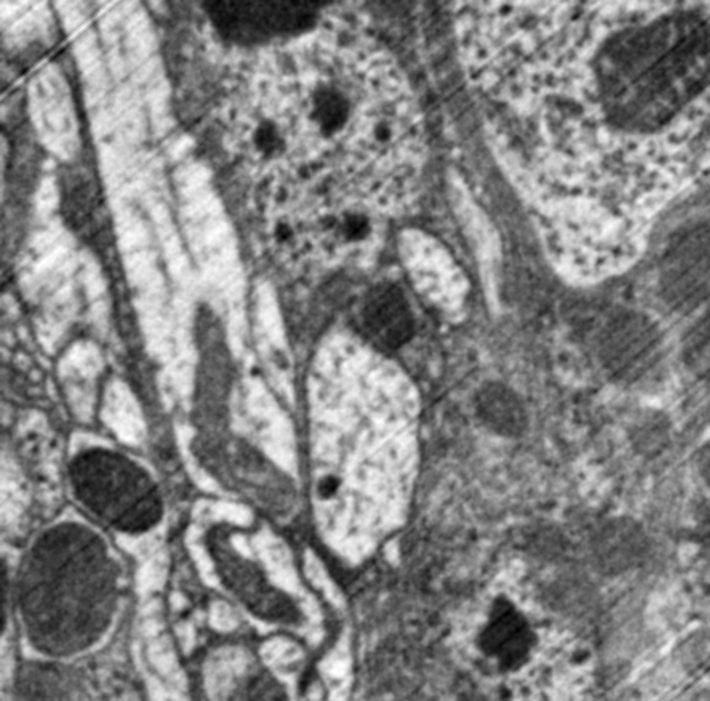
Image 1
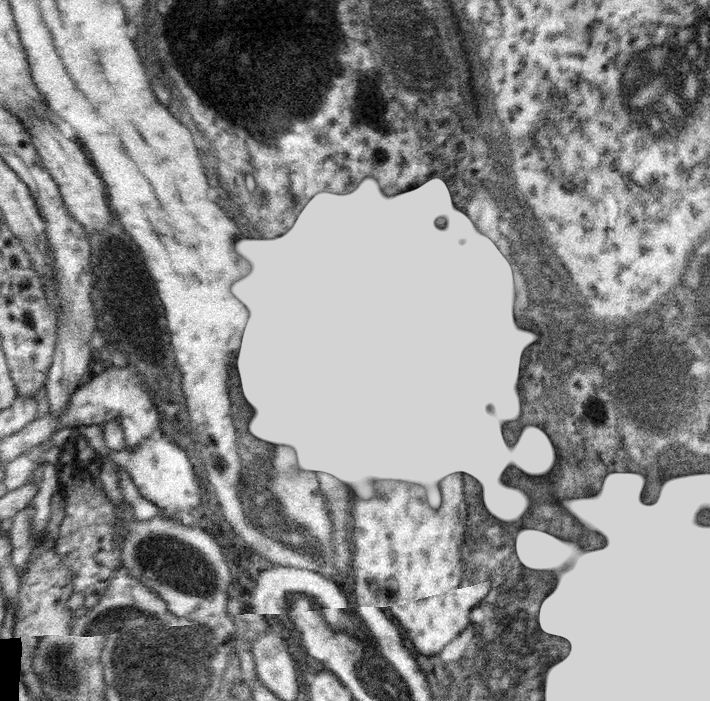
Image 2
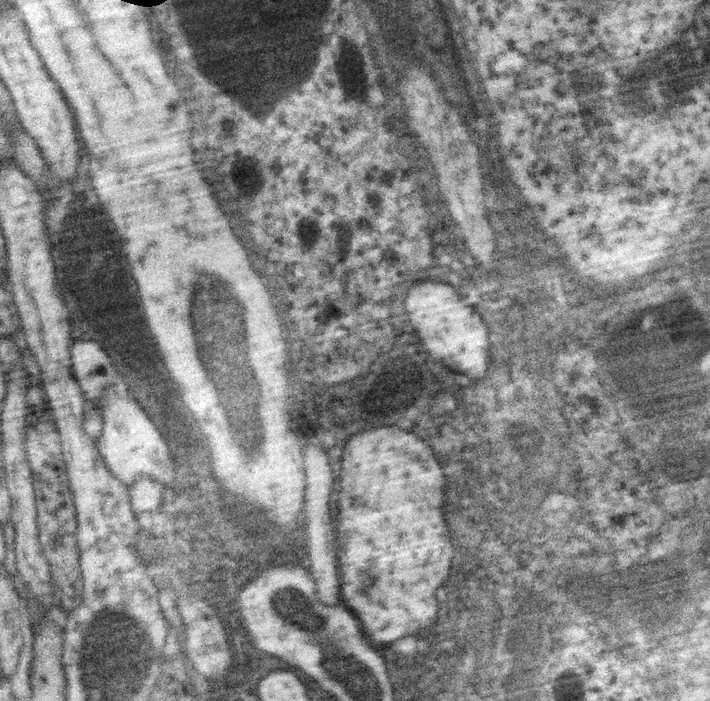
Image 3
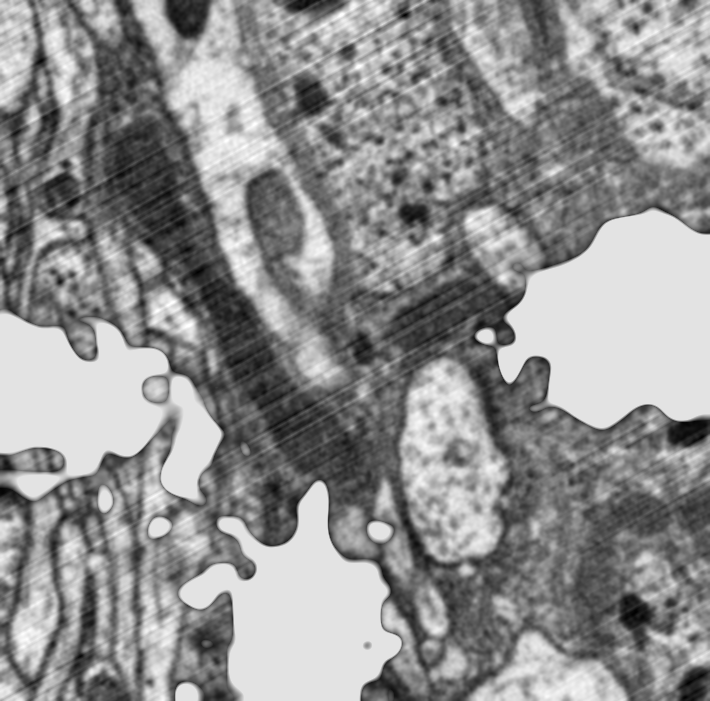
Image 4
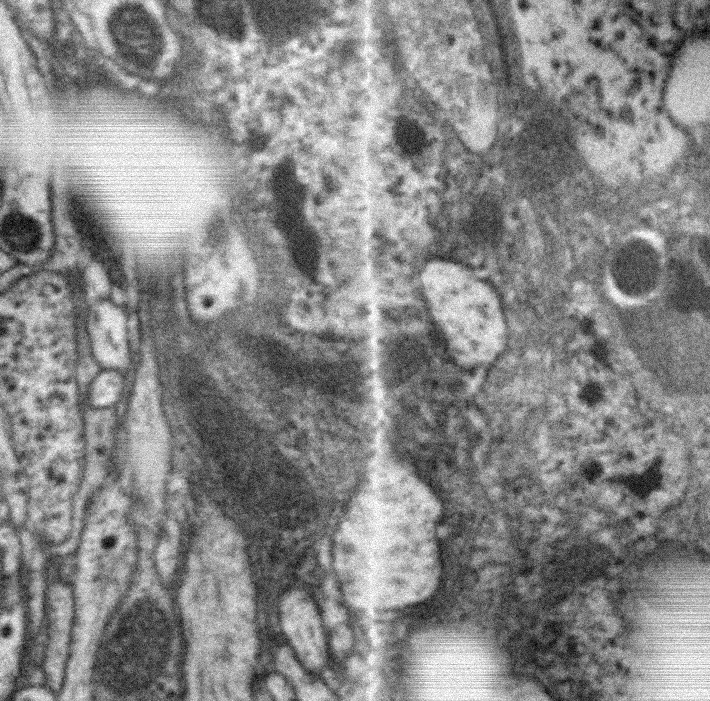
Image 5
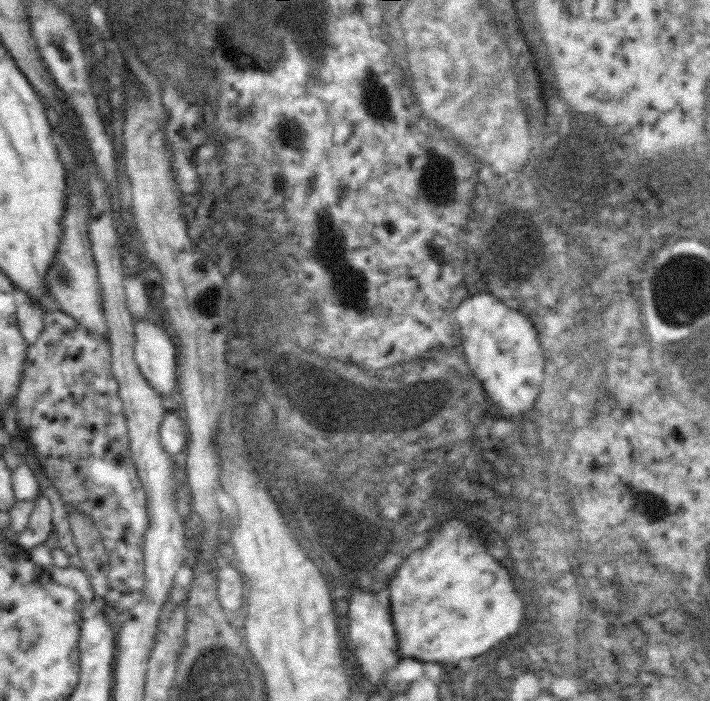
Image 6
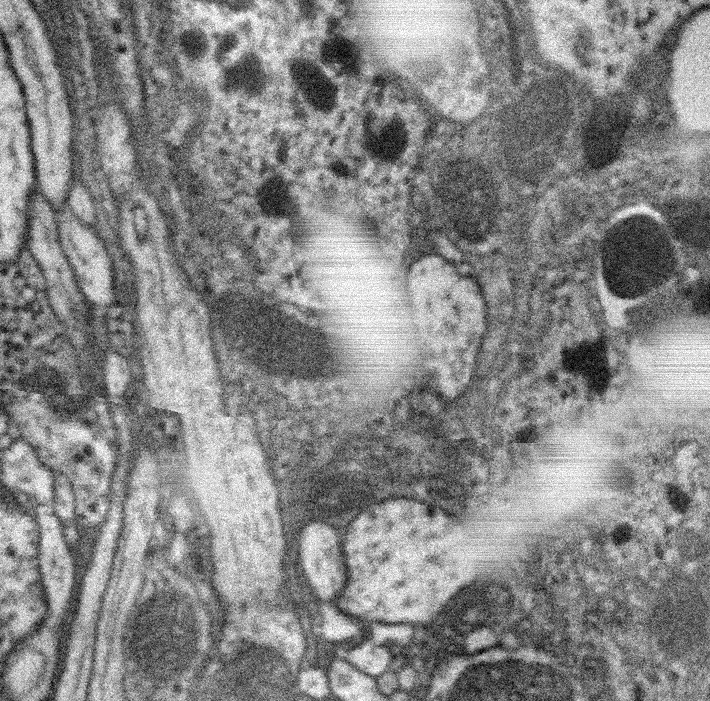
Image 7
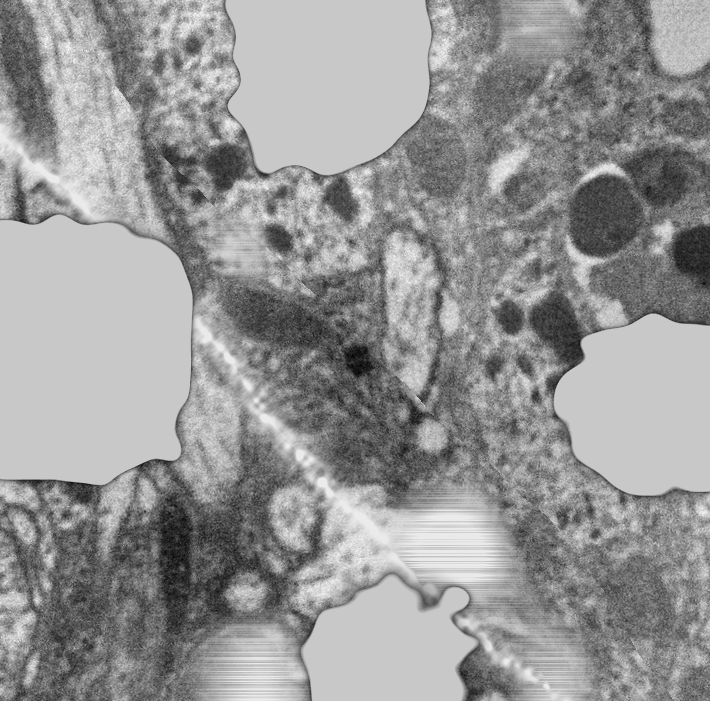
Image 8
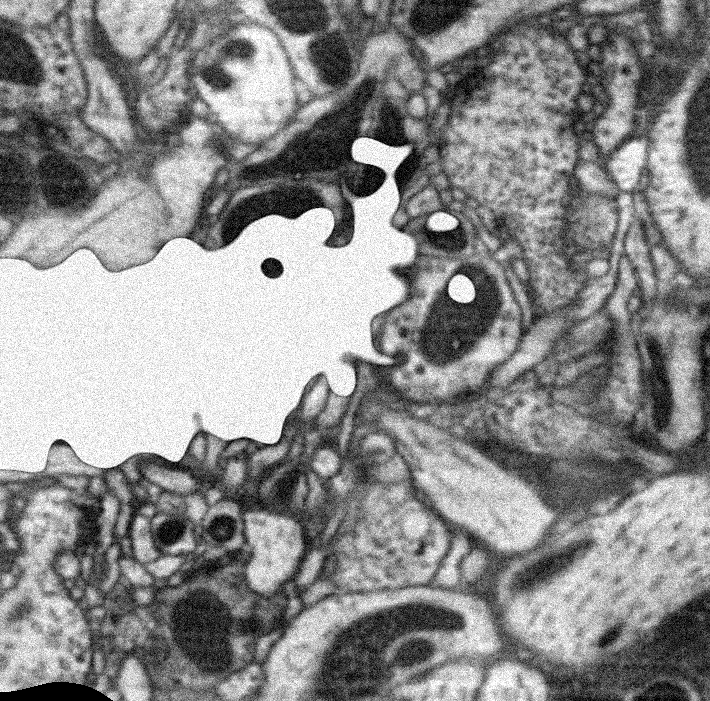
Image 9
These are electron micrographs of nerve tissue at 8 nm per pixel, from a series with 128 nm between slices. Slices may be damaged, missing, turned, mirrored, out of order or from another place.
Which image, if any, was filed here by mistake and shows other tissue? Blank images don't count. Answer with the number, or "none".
9

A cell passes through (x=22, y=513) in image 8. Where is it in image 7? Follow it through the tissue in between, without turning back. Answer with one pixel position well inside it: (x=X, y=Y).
(x=31, y=671)

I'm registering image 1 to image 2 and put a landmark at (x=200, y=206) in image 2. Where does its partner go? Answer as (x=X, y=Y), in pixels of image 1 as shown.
(x=166, y=108)

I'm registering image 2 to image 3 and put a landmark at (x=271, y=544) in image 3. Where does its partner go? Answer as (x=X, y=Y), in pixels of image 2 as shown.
(x=289, y=551)

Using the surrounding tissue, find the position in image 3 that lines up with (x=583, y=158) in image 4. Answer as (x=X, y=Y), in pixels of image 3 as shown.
(x=523, y=241)

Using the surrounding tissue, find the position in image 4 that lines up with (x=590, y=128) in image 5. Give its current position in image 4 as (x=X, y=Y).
(x=640, y=82)

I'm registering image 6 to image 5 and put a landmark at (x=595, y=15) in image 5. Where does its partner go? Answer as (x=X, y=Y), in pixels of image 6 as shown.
(x=634, y=50)

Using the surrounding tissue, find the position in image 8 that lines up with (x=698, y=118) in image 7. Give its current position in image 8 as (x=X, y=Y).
(x=672, y=73)

